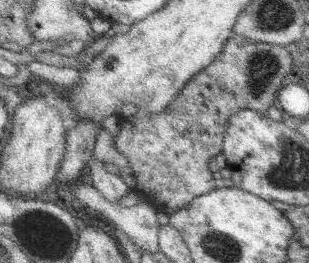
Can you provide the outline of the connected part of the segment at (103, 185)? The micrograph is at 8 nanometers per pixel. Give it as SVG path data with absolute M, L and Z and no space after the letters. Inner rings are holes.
M94 158L89 162L85 173L90 178L90 185L108 202L117 203L130 192L119 175L106 172L103 169L103 162Z

